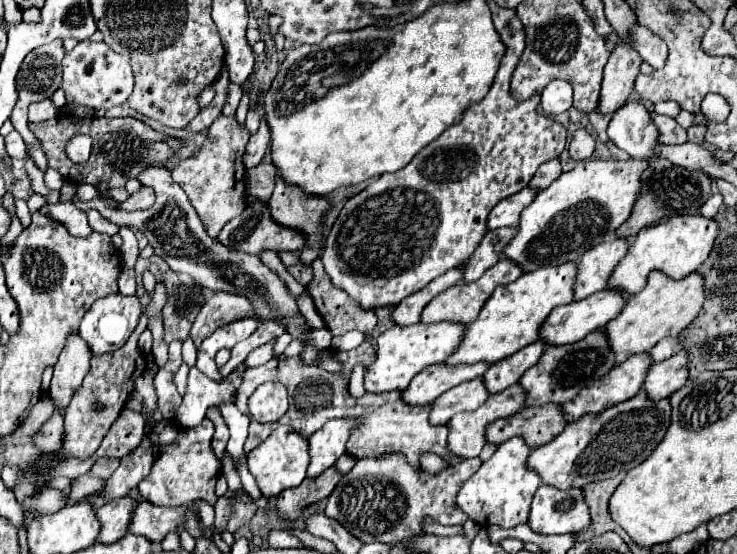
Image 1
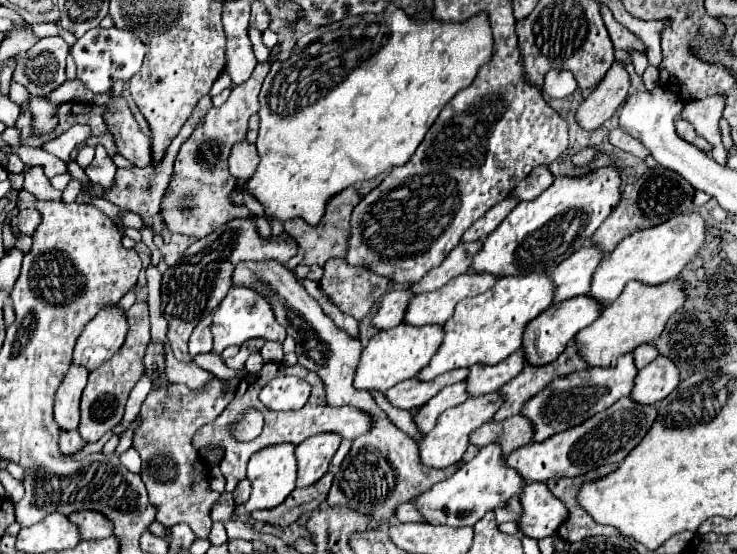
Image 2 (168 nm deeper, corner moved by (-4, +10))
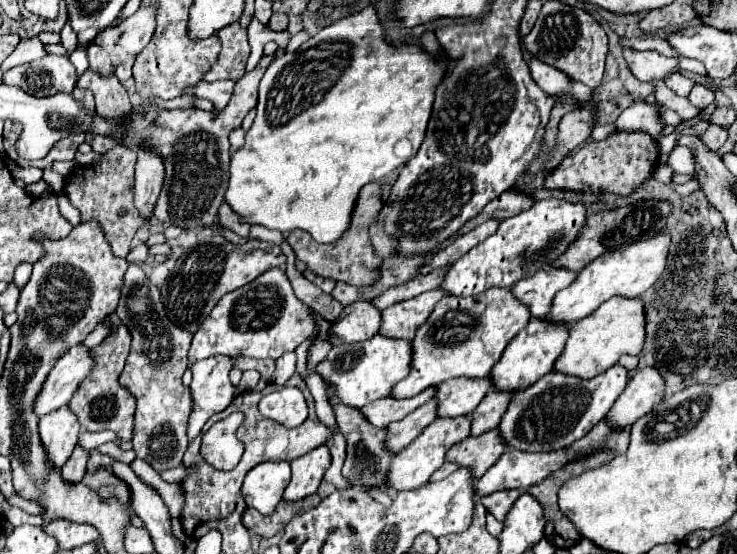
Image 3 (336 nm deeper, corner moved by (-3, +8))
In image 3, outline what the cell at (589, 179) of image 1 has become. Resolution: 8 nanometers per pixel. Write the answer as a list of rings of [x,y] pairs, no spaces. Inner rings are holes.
[[[564,198],[538,200],[530,210],[502,220],[490,238],[458,258],[458,262],[454,262],[454,266],[446,272],[442,288],[458,298],[486,292],[492,286],[512,288],[518,280],[540,272],[548,264],[554,264],[582,234],[586,220],[588,206],[584,202],[572,204]]]

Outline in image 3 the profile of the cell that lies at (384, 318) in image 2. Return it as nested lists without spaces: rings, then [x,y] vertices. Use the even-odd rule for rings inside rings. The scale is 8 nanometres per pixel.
[[[362,300],[344,308],[342,322],[338,318],[332,326],[332,336],[342,342],[362,342],[376,336],[378,326],[382,326],[382,312],[372,302]]]

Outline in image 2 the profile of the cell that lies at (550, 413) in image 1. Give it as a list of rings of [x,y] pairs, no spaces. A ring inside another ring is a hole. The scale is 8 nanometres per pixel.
[[[521,414],[511,416],[503,422],[491,420],[481,428],[473,430],[469,442],[477,448],[483,448],[487,444],[499,444],[503,450],[503,456],[507,456],[519,446],[525,446],[531,442],[531,424]]]

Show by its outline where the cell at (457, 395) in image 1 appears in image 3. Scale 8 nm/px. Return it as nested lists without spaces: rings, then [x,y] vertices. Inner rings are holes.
[[[432,398],[430,402],[422,404],[418,410],[414,410],[412,414],[408,414],[406,418],[392,422],[388,426],[388,440],[386,446],[392,452],[400,452],[402,448],[406,448],[414,438],[418,438],[418,434],[422,434],[422,430],[438,418],[438,402],[436,398]]]

